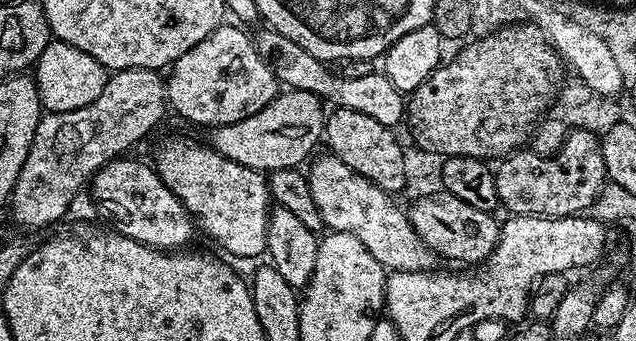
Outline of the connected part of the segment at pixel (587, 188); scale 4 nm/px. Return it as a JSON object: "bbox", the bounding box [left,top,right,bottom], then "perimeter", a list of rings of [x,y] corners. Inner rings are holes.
{"bbox":[495,129,608,219],"perimeter":[[[592,129],[573,130],[570,145],[561,147],[555,155],[537,155],[531,149],[521,149],[507,156],[495,168],[500,207],[508,210],[509,216],[547,219],[587,212],[608,179],[606,165],[602,161],[601,136],[596,133]]]}

